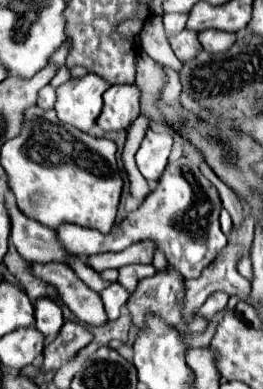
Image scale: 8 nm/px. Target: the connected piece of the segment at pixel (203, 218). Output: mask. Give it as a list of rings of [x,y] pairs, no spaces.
[[[180,157],[176,163],[170,163],[166,167],[162,179],[158,181],[158,187],[142,201],[142,205],[132,211],[122,223],[114,225],[110,233],[102,235],[100,231],[78,225],[60,225],[56,229],[56,235],[62,245],[78,257],[90,257],[94,253],[106,251],[122,251],[142,239],[150,239],[164,251],[168,263],[184,279],[194,279],[228,241],[218,223],[220,209],[222,201],[216,187],[200,173],[198,165],[192,159]]]

